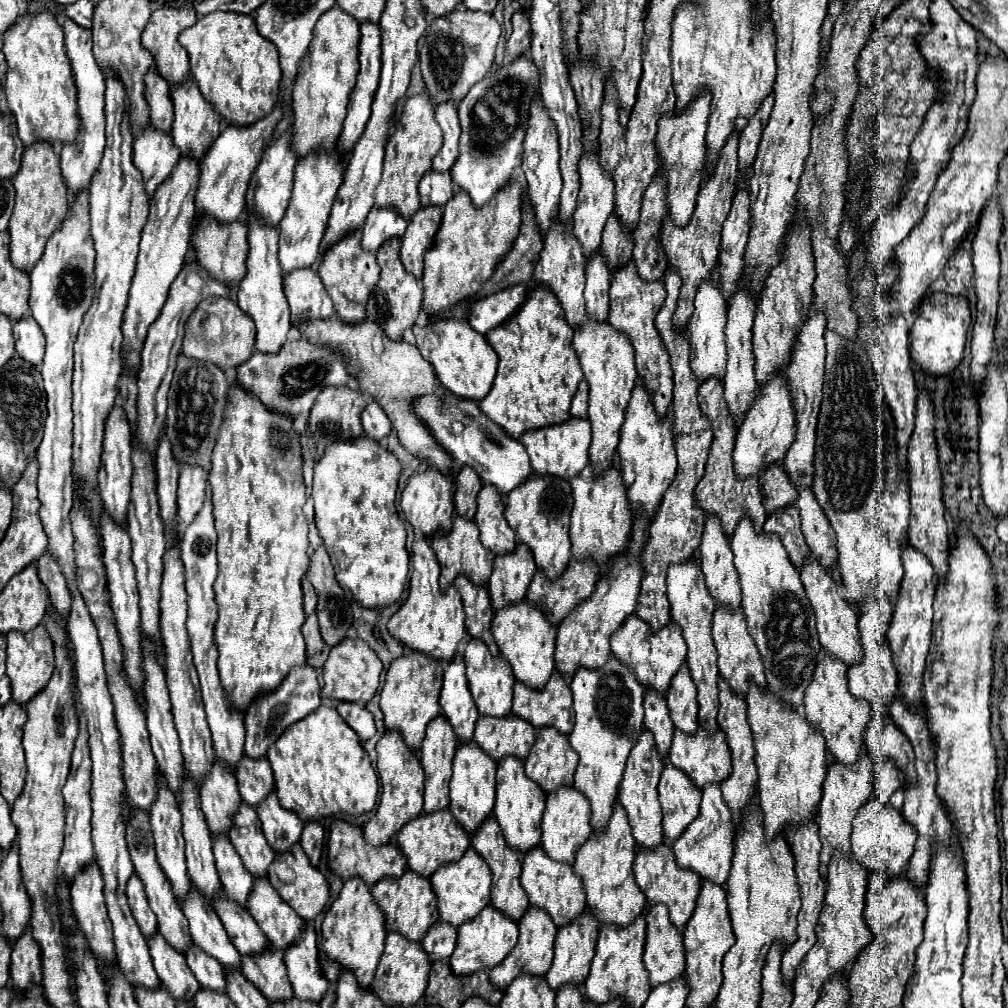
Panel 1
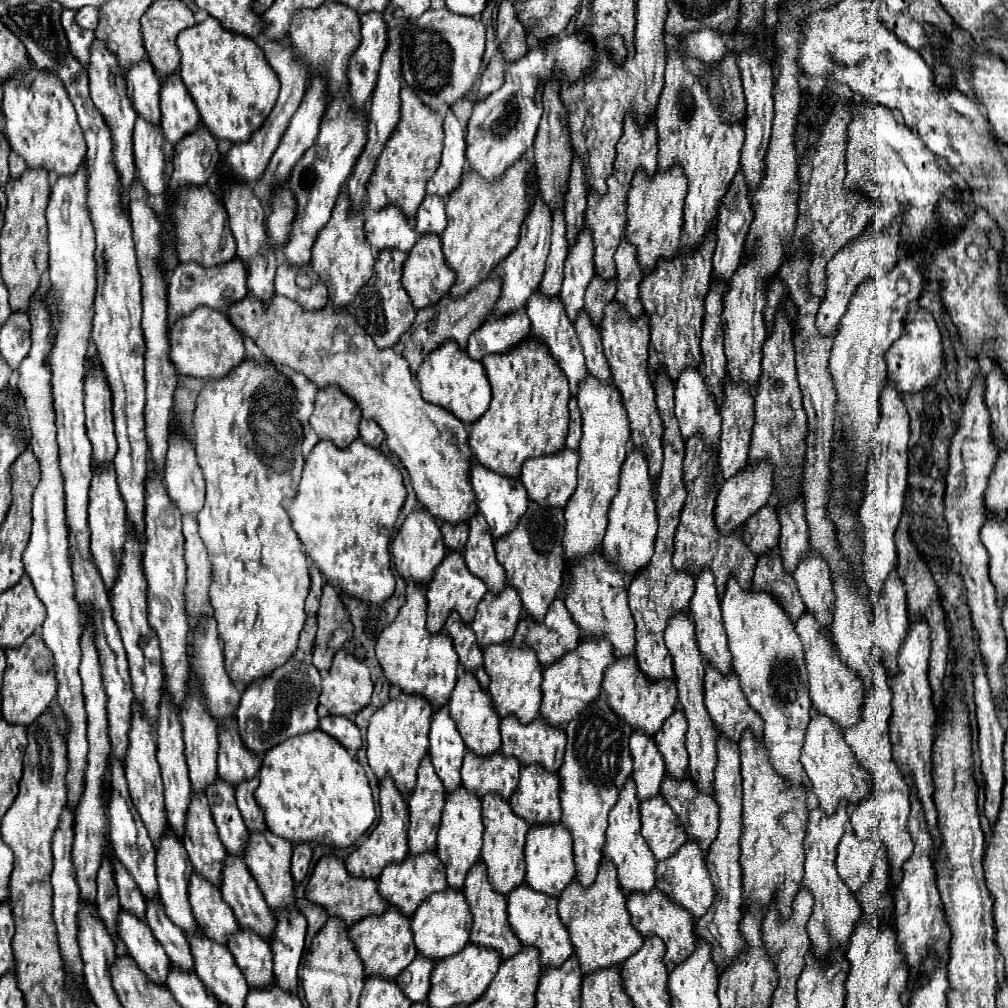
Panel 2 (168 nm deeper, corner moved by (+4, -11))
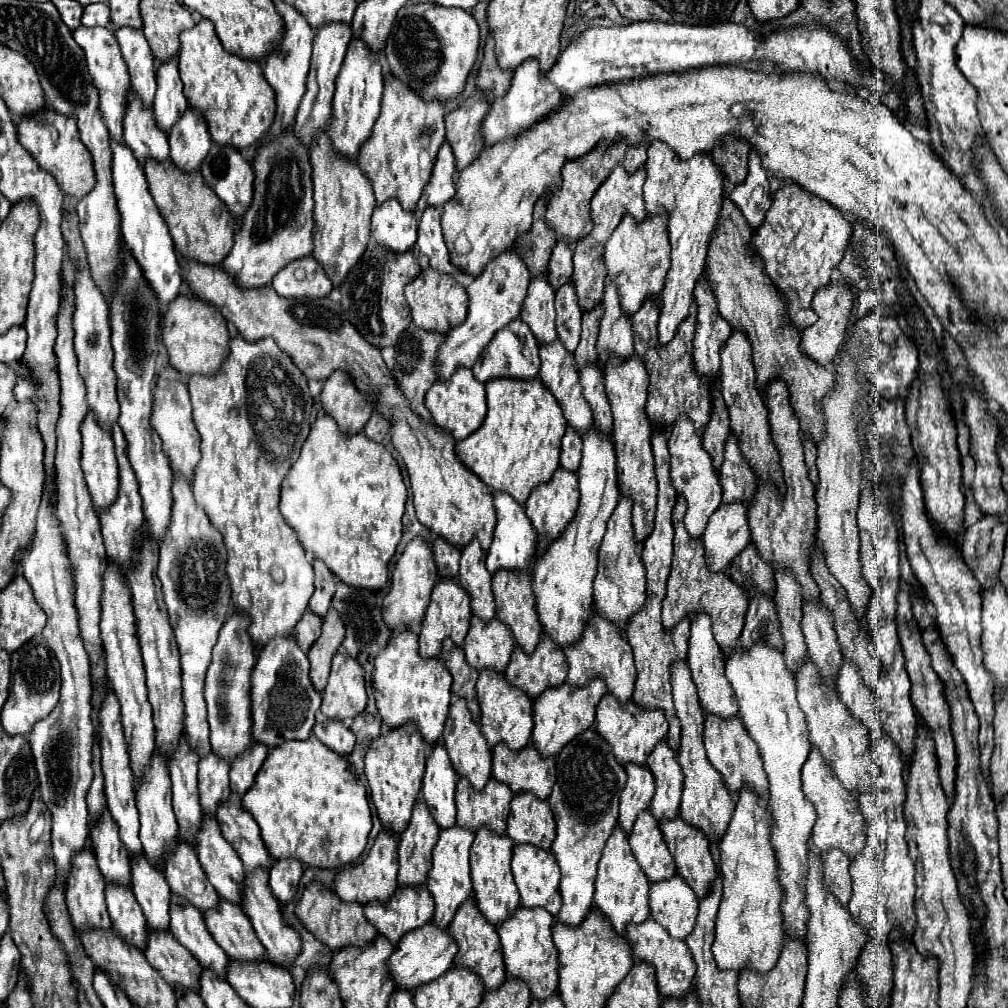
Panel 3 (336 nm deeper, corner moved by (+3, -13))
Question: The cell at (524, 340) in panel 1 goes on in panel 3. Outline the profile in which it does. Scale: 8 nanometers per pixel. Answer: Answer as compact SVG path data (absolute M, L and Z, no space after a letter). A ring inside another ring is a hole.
M539 375L533 381L513 381L499 377L485 385L487 391L487 417L483 425L467 439L457 443L459 459L477 473L485 485L509 493L523 503L531 489L549 481L559 467L561 439L567 429L561 407L541 385Z

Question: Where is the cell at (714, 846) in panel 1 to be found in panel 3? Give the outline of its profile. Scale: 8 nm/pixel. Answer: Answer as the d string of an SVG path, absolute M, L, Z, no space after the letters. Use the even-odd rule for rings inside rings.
M675 873L671 881L657 881L657 885L651 885L649 907L651 917L659 921L671 937L685 939L695 927L699 899L693 889L685 885L685 879Z

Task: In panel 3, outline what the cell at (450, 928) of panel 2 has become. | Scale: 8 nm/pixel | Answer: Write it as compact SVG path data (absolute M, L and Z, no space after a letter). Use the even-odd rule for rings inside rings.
M421 925L417 933L405 933L401 945L397 945L397 951L389 959L389 971L397 987L415 989L421 983L441 977L453 965L453 953L457 953L457 945L453 945L449 929L433 929L433 925Z

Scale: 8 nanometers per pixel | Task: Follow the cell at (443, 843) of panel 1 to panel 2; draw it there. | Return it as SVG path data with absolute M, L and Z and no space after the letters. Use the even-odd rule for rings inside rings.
M436 851L418 855L416 859L406 857L398 865L388 865L378 877L378 893L388 901L388 905L396 907L406 917L412 917L418 905L436 891L444 891L444 867L440 867L440 859L436 859Z

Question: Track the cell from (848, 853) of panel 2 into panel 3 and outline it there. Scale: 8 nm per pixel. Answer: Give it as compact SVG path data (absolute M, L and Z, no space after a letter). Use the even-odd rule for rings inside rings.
M829 849L823 853L823 869L825 869L825 885L839 899L841 905L847 905L851 899L853 879L849 873L849 857L841 853L841 849Z

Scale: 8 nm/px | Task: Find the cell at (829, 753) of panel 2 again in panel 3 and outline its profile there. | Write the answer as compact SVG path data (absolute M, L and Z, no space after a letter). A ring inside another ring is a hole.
M811 749L809 757L803 765L801 779L803 779L805 797L813 803L813 807L817 811L817 823L813 827L813 845L821 851L839 847L849 857L855 857L855 853L859 853L865 845L865 815L859 809L857 797L853 797L853 793L849 793L845 789L845 785L841 785L841 781L837 781L837 777L833 777L833 769L829 769L829 765L825 765L825 759L821 757L821 753L817 753L817 749Z

